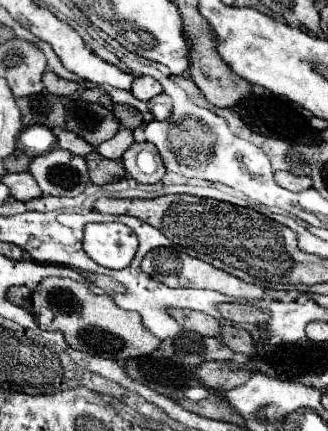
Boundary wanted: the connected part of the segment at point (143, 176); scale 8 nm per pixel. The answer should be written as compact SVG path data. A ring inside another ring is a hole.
M134 143L122 155L122 163L128 175L138 183L158 183L166 173L166 165L152 143Z

